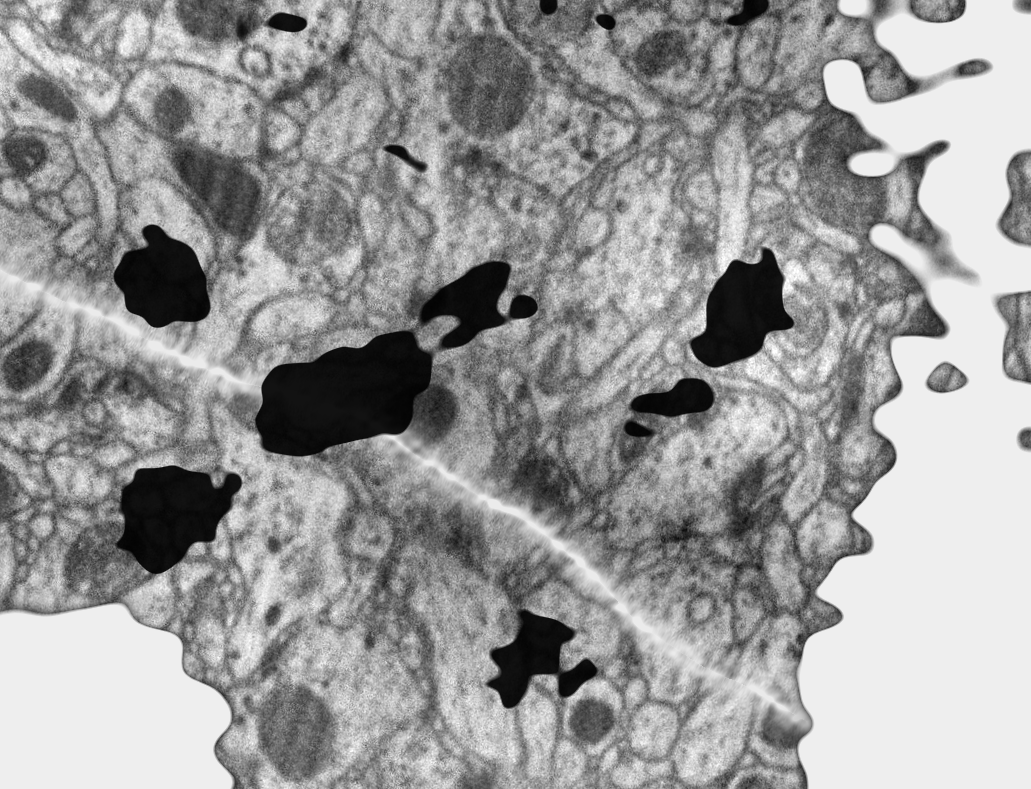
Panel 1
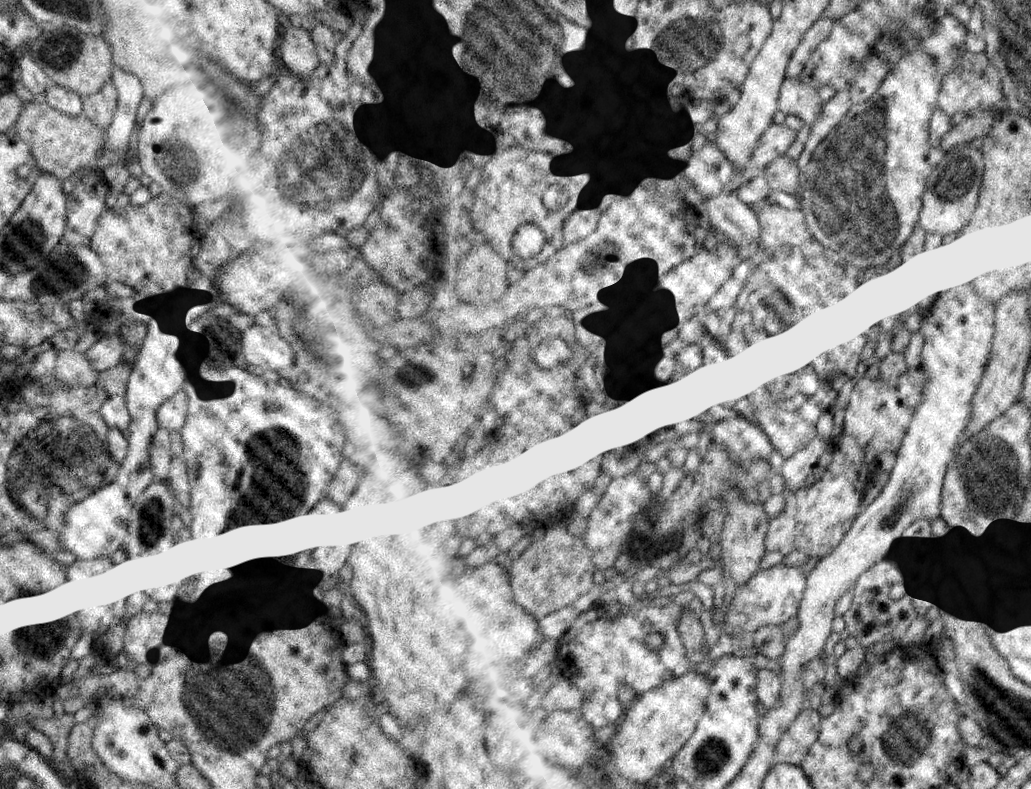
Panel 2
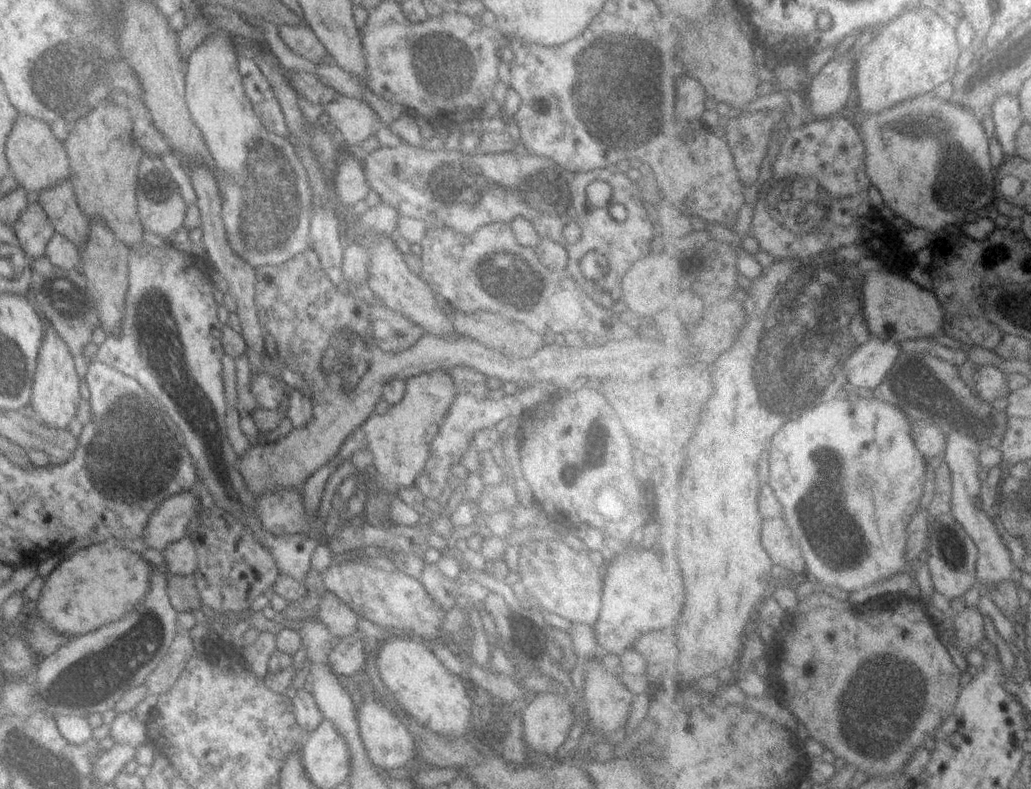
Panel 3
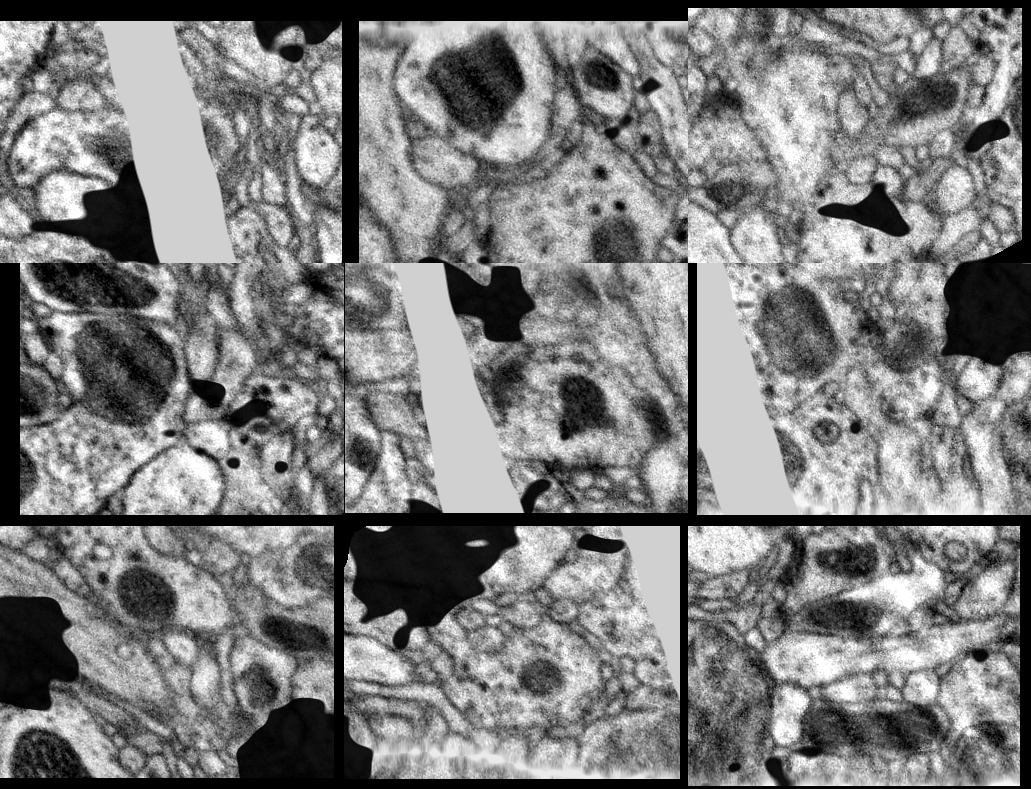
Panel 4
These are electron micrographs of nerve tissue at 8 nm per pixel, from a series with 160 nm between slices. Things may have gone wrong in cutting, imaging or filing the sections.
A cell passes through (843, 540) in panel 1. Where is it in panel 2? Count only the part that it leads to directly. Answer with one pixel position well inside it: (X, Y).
(773, 597)

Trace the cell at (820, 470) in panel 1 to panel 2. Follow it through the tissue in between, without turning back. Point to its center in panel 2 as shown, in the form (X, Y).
(794, 471)

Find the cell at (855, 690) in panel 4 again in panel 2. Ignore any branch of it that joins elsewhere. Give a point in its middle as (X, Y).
(107, 352)

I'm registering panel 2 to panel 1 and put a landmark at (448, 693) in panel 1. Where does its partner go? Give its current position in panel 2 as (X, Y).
(388, 683)

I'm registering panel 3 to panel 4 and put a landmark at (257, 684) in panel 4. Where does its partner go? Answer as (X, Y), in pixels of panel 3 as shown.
(383, 342)

